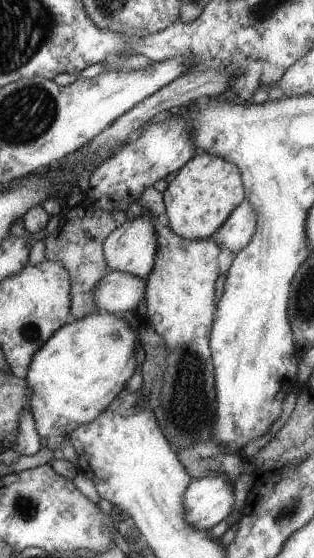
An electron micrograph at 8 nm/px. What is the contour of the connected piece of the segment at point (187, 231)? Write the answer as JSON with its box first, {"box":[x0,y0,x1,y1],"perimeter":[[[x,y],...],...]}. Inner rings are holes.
{"box":[162,153,247,241],"perimeter":[[[209,153],[197,154],[180,168],[162,193],[169,228],[189,241],[211,239],[247,198],[240,168]]]}

